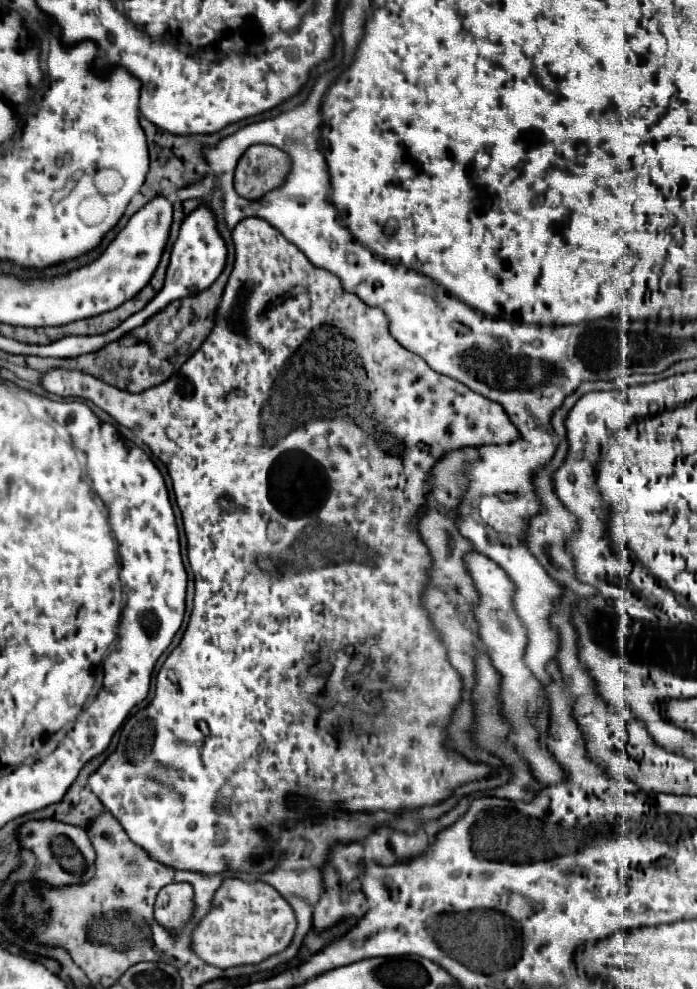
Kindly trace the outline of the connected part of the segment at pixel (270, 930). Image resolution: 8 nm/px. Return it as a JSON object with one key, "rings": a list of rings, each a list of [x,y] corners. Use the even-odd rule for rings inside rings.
{"rings":[[[225,878],[217,890],[211,912],[193,931],[193,950],[207,964],[217,968],[233,968],[257,964],[289,948],[295,936],[297,920],[287,900],[283,900],[265,882],[243,882]]]}

